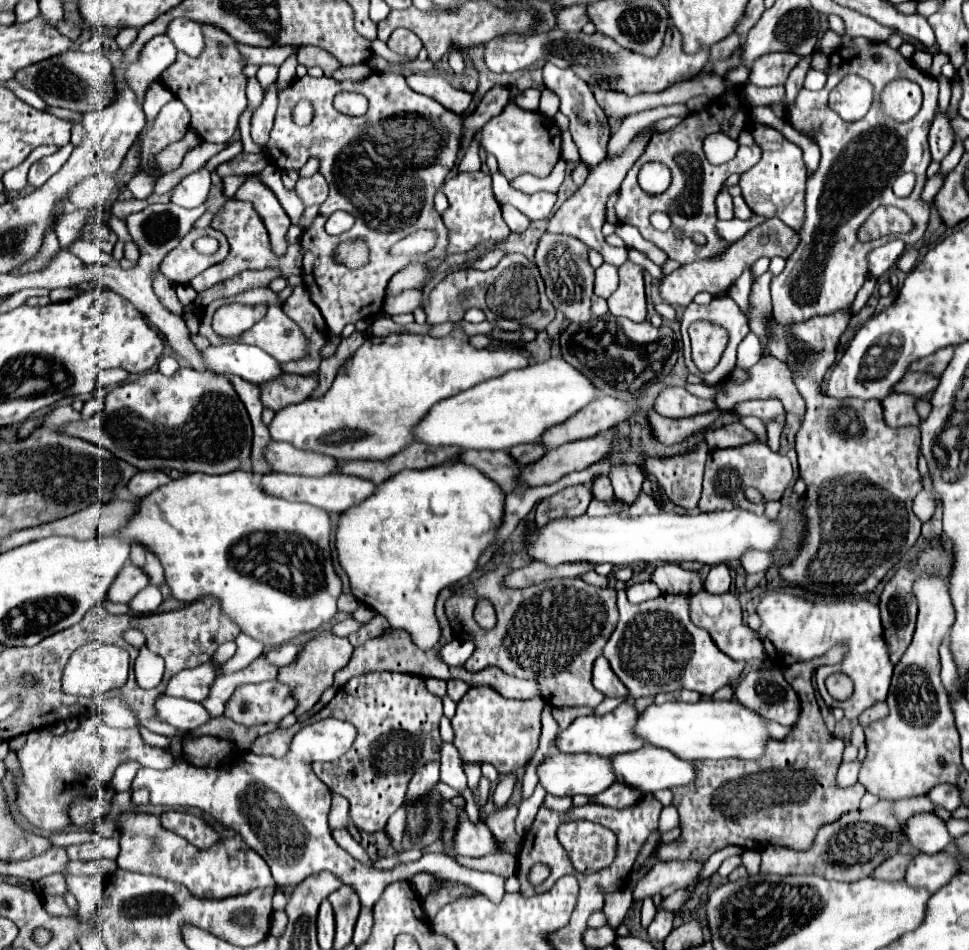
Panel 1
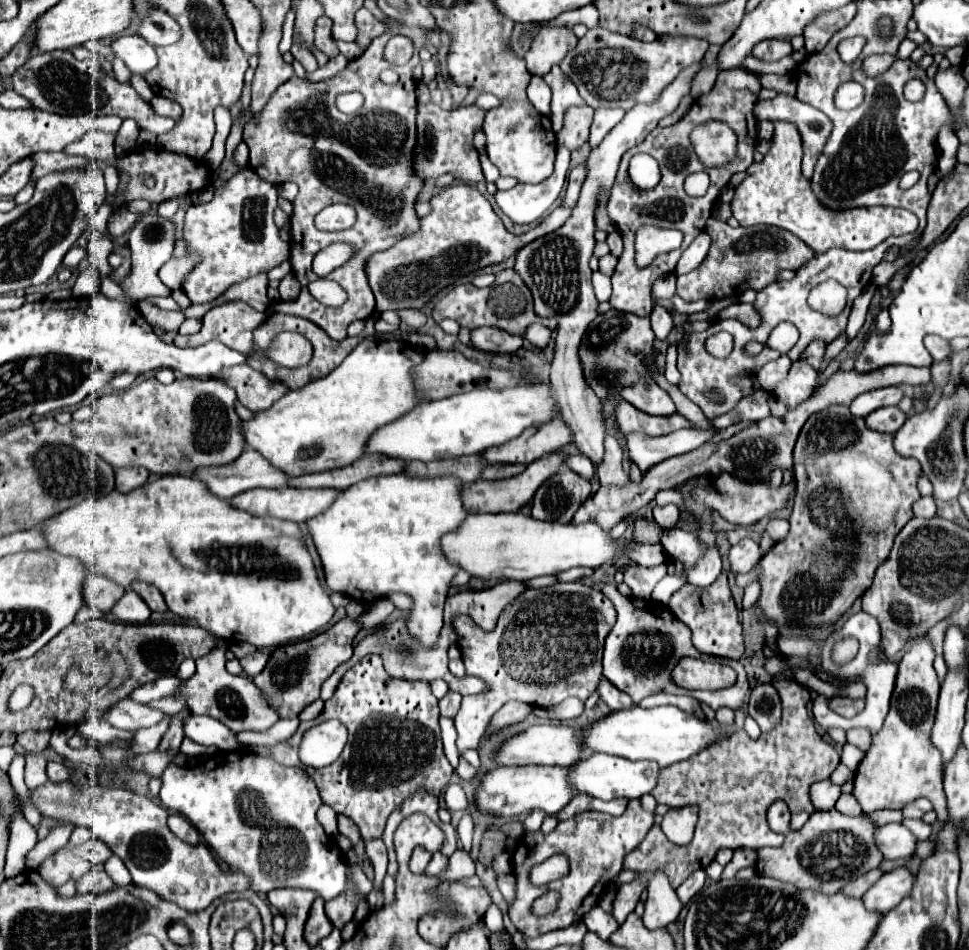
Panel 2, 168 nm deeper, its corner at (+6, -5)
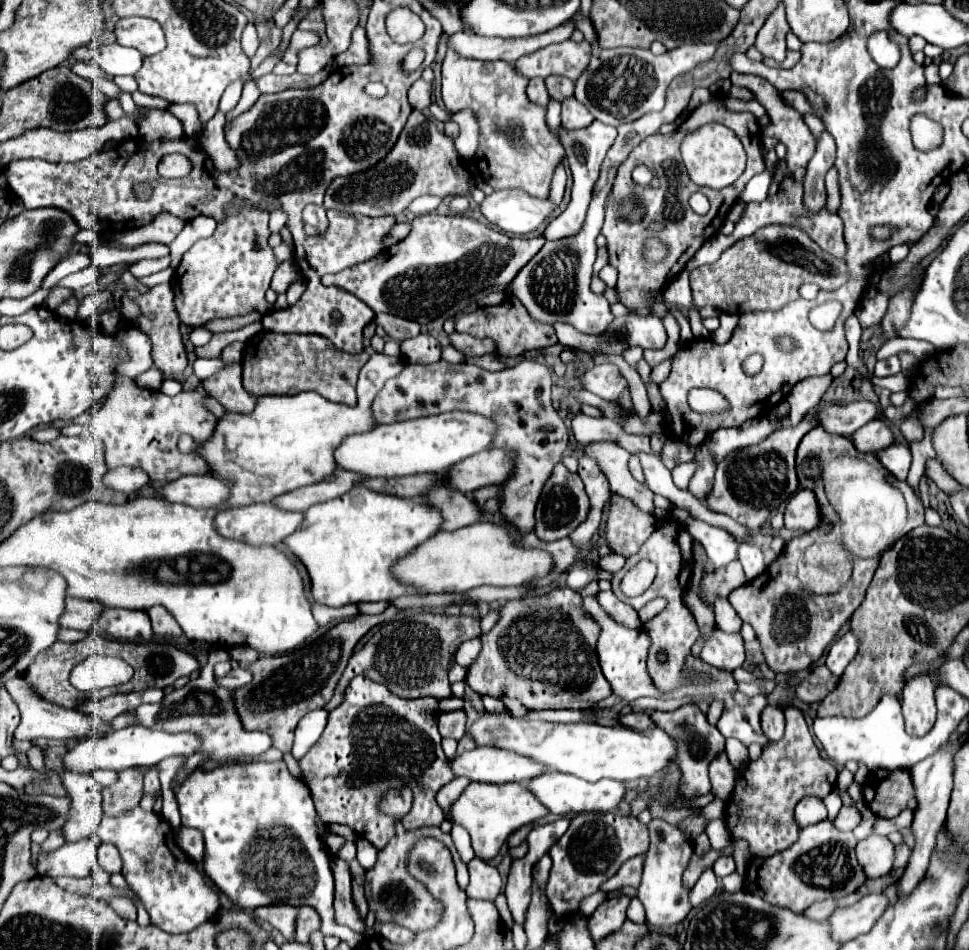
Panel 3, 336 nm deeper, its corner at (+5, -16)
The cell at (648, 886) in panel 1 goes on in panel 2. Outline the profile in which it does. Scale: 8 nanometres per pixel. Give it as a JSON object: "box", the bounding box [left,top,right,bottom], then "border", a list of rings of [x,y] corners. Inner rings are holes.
{"box":[612,875,650,925],"border":[[[640,875],[638,879],[620,885],[618,895],[616,895],[616,901],[614,901],[614,911],[612,911],[614,919],[616,919],[620,925],[624,923],[624,919],[626,919],[626,917],[634,911],[634,907],[638,905],[642,891],[646,891],[646,887],[648,887],[648,881],[650,881],[648,875]]]}

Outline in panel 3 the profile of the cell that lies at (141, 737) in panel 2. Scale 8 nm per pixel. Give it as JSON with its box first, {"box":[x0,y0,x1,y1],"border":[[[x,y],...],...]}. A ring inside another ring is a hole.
{"box":[63,726,195,774],"border":[[[127,726],[119,732],[107,734],[107,736],[89,736],[81,742],[77,742],[75,748],[71,748],[63,756],[63,770],[89,774],[95,770],[125,770],[131,766],[151,766],[167,756],[191,756],[195,752],[195,736],[191,734],[169,734],[169,732],[149,732],[147,728]]]}

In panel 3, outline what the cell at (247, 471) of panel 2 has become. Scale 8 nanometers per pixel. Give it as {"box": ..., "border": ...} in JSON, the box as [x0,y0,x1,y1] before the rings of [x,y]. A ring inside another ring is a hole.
{"box":[155,476,229,508],"border":[[[181,476],[179,480],[167,482],[155,492],[165,502],[179,502],[191,508],[215,508],[229,496],[229,486],[221,480],[205,476]]]}

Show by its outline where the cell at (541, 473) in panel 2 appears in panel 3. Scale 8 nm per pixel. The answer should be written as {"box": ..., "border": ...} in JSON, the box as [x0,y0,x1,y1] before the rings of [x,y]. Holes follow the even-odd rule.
{"box":[425,488,483,530],"border":[[[431,488],[431,492],[425,496],[425,502],[439,508],[443,516],[441,530],[457,530],[483,520],[483,514],[473,498],[461,494],[459,490]]]}

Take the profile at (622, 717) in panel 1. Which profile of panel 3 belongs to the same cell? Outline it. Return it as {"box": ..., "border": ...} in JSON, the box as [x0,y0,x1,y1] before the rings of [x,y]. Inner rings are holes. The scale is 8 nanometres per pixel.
{"box":[449,748,543,782],"border":[[[475,748],[449,760],[453,776],[465,776],[471,782],[523,782],[531,776],[543,774],[543,768],[527,756],[515,756],[515,752],[503,752],[503,748]]]}

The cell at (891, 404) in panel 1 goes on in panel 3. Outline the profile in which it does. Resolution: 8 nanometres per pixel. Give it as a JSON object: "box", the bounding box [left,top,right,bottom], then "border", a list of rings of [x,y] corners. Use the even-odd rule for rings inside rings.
{"box":[851,420,893,452],"border":[[[871,420],[863,428],[855,430],[851,436],[853,446],[859,452],[879,452],[881,448],[887,448],[893,444],[893,434],[881,420]]]}

